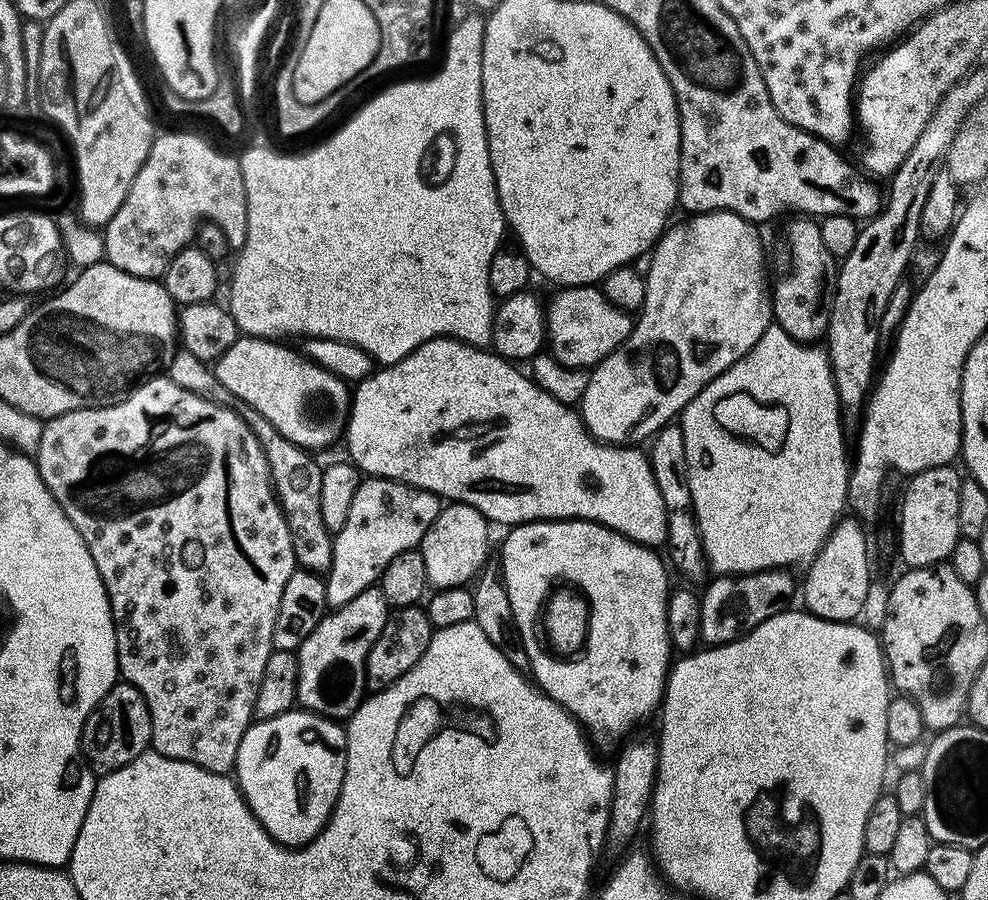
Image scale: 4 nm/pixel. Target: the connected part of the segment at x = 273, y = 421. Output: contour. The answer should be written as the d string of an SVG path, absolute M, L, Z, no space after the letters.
M241 335L239 340L214 362L218 382L242 398L282 438L290 438L300 448L328 448L343 437L348 423L350 388L330 370L315 364L307 356L287 348L287 343L262 336Z

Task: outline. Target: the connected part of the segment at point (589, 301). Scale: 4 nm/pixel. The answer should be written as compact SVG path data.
M579 284L577 288L561 287L546 300L544 323L546 348L552 357L562 366L591 370L630 338L634 316L631 311L614 306L599 287Z

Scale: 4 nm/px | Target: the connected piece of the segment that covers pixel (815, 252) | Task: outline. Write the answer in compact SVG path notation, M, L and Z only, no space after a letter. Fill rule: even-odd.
M803 214L793 215L793 220L784 228L784 248L788 251L788 265L770 288L772 301L772 319L786 334L790 334L795 340L801 342L820 342L827 337L828 323L830 322L830 310L834 302L834 290L836 289L836 273L838 271L837 257L826 250L822 242L822 230L819 223L811 216Z

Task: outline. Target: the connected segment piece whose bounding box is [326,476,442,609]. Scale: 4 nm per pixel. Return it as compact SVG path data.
M369 476L361 479L358 491L354 494L354 502L350 502L350 514L346 517L346 526L334 534L332 542L332 564L326 571L329 609L341 608L350 603L362 590L373 587L379 581L382 570L390 566L396 555L411 548L419 549L426 530L438 518L442 507L441 497L433 492L404 484L400 480L387 480L381 476Z

